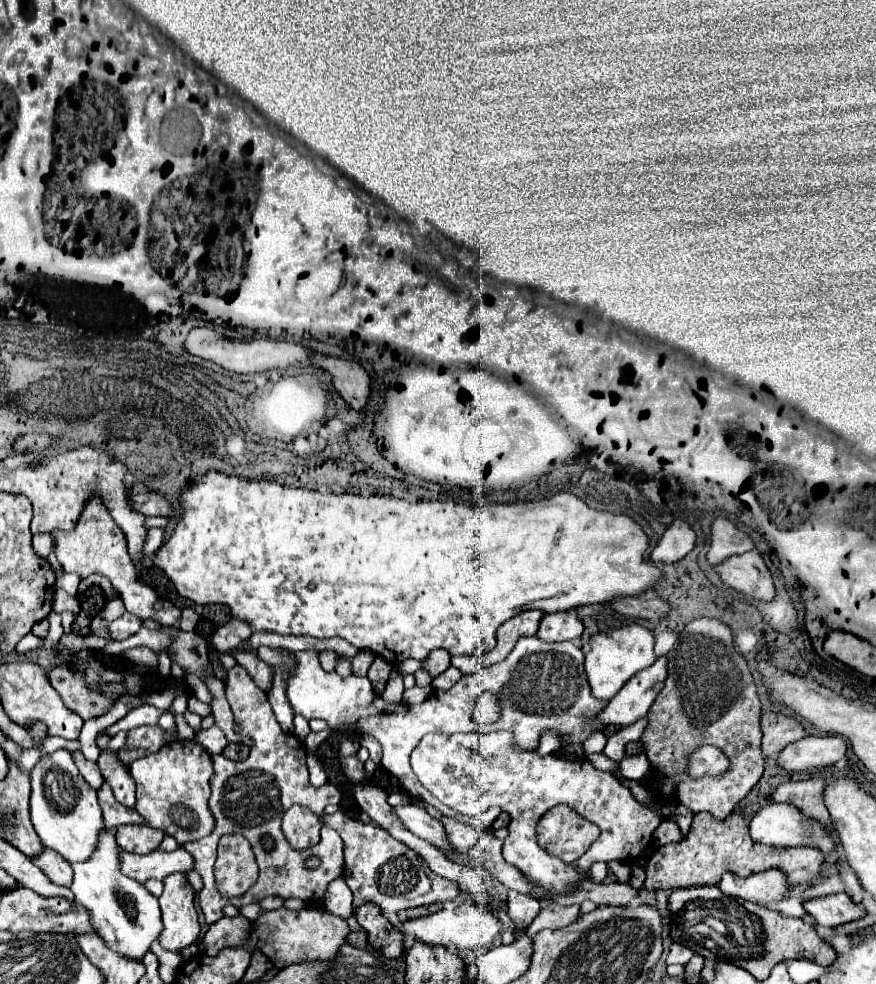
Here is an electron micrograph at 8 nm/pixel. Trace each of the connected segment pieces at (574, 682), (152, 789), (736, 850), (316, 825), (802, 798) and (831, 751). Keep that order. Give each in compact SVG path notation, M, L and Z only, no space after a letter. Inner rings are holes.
M532 637L518 639L512 653L486 669L480 669L476 675L464 675L452 689L448 691L434 691L422 705L406 705L406 703L392 703L388 705L382 697L378 697L370 689L368 677L338 677L336 673L326 673L318 663L318 651L296 651L292 653L294 667L290 669L286 677L286 697L294 709L296 715L310 719L324 719L328 721L330 729L350 727L354 733L370 733L374 735L382 745L382 761L380 765L390 771L404 787L404 791L420 799L438 811L442 811L446 817L454 817L466 825L472 825L474 829L488 829L492 821L500 815L500 807L488 809L480 817L464 817L454 813L448 805L442 805L434 795L430 795L428 789L422 787L422 783L416 779L412 767L410 767L410 753L420 743L420 739L426 733L492 733L492 731L510 731L514 733L514 745L520 751L534 751L540 743L540 735L546 731L554 731L562 737L564 745L574 745L586 741L596 731L598 715L606 707L608 701L600 701L592 695L588 677L584 673L584 653L578 643L562 641L562 643L546 643ZM490 691L500 701L500 719L496 723L476 727L476 721L472 721L474 701L480 693Z
M176 739L164 745L160 751L136 759L130 765L130 773L138 787L136 811L150 827L162 829L180 845L184 845L186 841L196 841L212 831L214 817L208 809L212 761L202 745L198 745L196 741Z
M702 811L694 815L686 841L658 847L646 863L646 889L686 889L716 885L724 871L732 871L740 877L750 873L780 869L792 889L810 887L824 869L824 853L810 847L766 847L758 845L748 835L748 819L744 813L730 813L726 819L714 819Z
M290 807L282 819L282 831L294 849L306 849L319 841L322 823L316 813L306 807Z
M802 779L802 781L788 781L782 783L772 799L774 801L782 801L782 803L792 803L798 809L802 809L806 815L818 819L824 823L826 831L832 833L830 827L830 817L826 813L826 807L822 805L822 785L824 781L820 779Z
M808 735L780 751L778 765L790 773L828 767L846 759L846 749L846 741L838 735Z

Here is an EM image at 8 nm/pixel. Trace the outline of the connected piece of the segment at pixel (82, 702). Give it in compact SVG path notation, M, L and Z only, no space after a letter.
M58 665L50 671L48 675L52 687L60 693L64 705L78 713L82 719L88 717L98 717L102 713L108 711L108 707L114 703L114 699L110 697L102 697L98 693L94 693L92 689L88 689L82 681L80 673L72 673L68 665Z

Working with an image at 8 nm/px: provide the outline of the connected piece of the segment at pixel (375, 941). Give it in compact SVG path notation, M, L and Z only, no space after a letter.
M372 903L358 905L354 909L354 917L356 917L358 925L368 933L370 945L380 955L384 955L388 959L402 957L404 935L398 927L390 925L390 921L384 917L384 913L382 913L382 909L378 909L378 905L372 905Z

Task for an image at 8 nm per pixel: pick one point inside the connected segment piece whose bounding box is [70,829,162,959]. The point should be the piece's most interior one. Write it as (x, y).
(98, 885)

